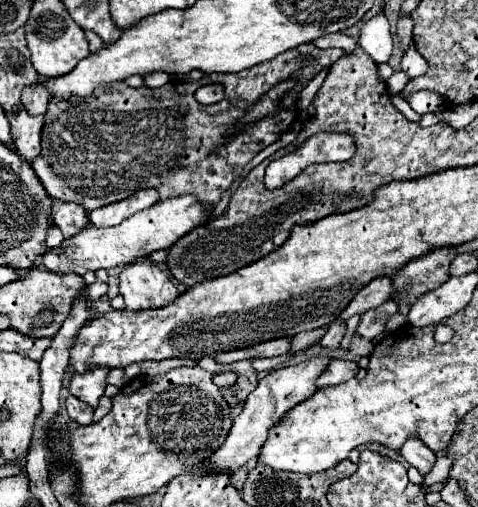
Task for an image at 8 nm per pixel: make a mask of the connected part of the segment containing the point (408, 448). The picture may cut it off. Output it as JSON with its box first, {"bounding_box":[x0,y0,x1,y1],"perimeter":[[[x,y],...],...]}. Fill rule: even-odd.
{"bounding_box":[401,437,437,475],"perimeter":[[[409,437],[409,441],[401,447],[401,455],[421,475],[429,473],[431,467],[435,465],[435,459],[437,459],[429,447],[425,447],[425,445],[421,445],[421,441],[417,441],[417,437]]]}

